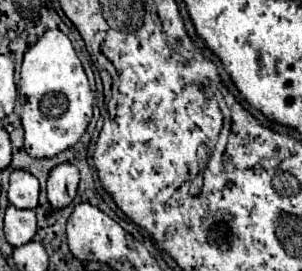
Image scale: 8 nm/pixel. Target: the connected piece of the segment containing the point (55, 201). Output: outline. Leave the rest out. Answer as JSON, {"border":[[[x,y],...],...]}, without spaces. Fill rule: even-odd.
{"border":[[[62,163],[52,169],[48,177],[48,201],[54,209],[62,209],[72,203],[78,189],[78,167]]]}

